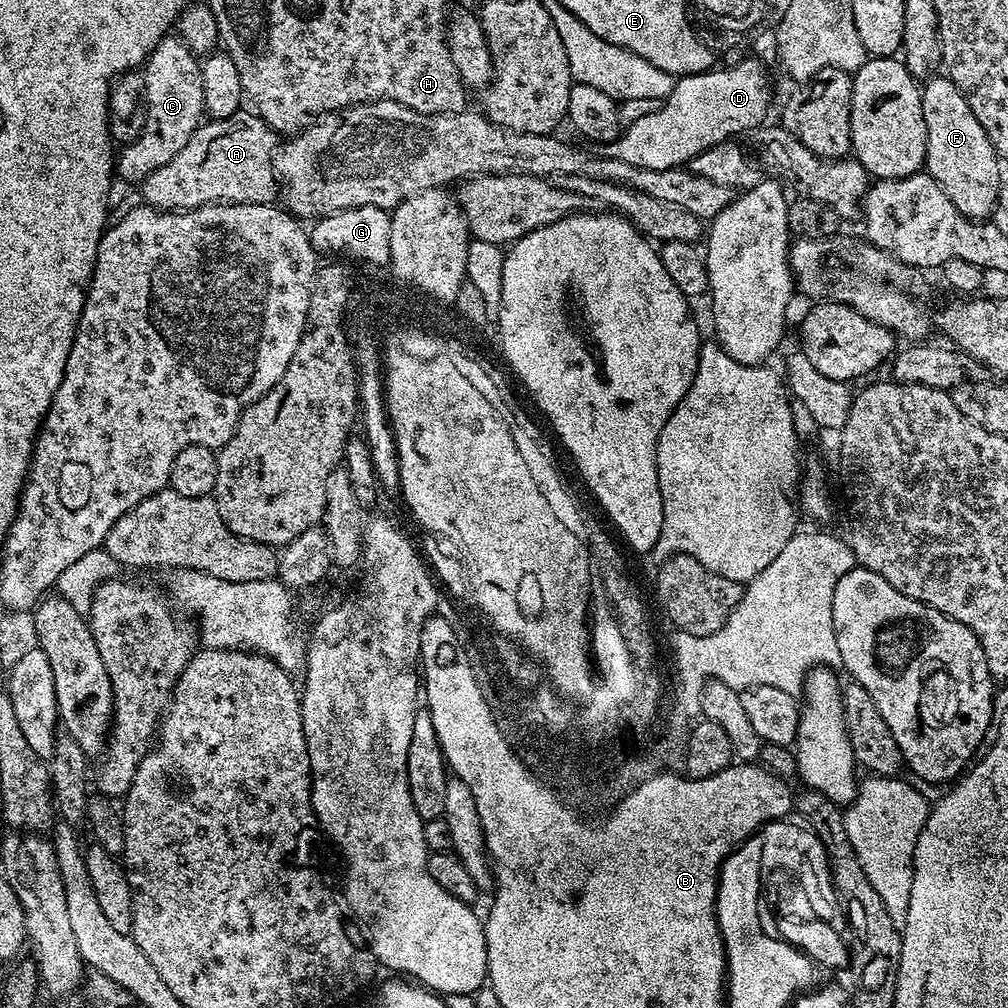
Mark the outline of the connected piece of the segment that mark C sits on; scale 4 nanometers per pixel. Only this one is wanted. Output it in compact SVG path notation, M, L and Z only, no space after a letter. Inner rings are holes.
M169 34L160 40L158 46L148 56L142 68L142 99L146 105L146 119L140 137L133 144L125 144L119 149L114 160L114 168L124 180L143 182L151 172L166 166L194 134L205 119L204 99L202 98L201 61L195 52L188 49L179 35Z

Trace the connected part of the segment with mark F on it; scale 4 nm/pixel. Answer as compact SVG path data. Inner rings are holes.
M936 74L923 81L920 89L922 118L926 122L926 171L946 190L946 198L958 206L963 216L987 221L991 217L1000 193L1002 161L997 158L986 130L978 126L974 110L962 98L958 86L947 75Z

